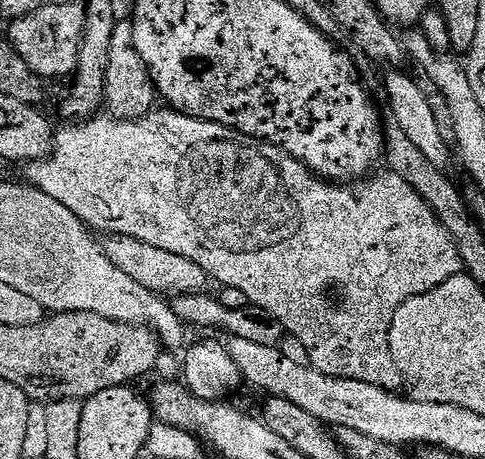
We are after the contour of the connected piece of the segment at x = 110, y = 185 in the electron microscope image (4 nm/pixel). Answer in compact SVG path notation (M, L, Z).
M154 110L140 120L117 120L111 114L100 114L91 120L69 123L64 126L68 128L61 132L59 129L55 133L52 155L46 160L33 160L27 165L27 183L42 190L42 194L50 194L54 202L62 202L66 210L73 212L89 229L97 233L138 238L142 242L150 242L150 246L170 250L170 254L182 254L182 258L198 262L198 266L206 270L209 278L215 283L217 280L217 285L234 286L234 290L242 290L251 307L266 310L266 314L274 314L274 318L284 324L285 333L298 338L298 342L306 346L310 354L310 365L316 371L327 376L343 376L345 380L365 380L379 388L403 389L404 379L390 354L388 341L390 326L394 322L394 314L398 314L398 306L402 306L402 302L406 302L411 296L421 296L442 286L442 282L446 282L451 276L459 276L462 272L456 243L450 238L446 226L442 226L434 210L418 194L418 190L414 190L410 182L402 182L398 174L387 170L381 171L381 176L373 175L351 186L344 182L329 182L311 172L301 160L295 160L278 146L267 144L264 140L237 132L235 128L187 116L185 112L160 111Z

